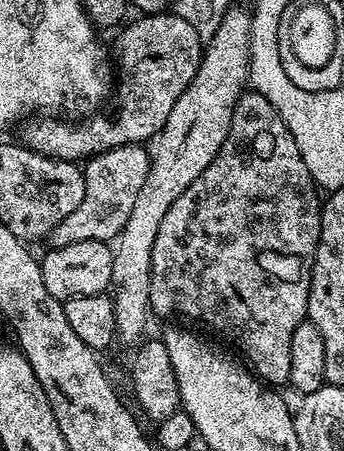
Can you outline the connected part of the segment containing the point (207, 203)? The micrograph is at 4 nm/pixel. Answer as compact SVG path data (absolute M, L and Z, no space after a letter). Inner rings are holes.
M247 90L236 102L236 110L232 114L232 126L228 130L228 138L224 138L224 146L212 158L208 170L172 202L168 214L164 214L164 222L160 222L160 230L156 233L156 242L152 246L152 278L150 279L150 311L156 317L174 316L179 312L190 320L199 320L218 332L223 332L230 340L238 343L240 351L246 355L245 363L249 365L259 380L270 386L285 385L290 379L292 370L292 330L300 326L308 316L310 273L313 270L314 255L317 252L318 239L322 233L322 206L323 201L318 200L320 189L314 183L312 174L308 172L308 166L304 164L304 158L296 146L296 138L288 130L284 118L264 98L264 94Z

